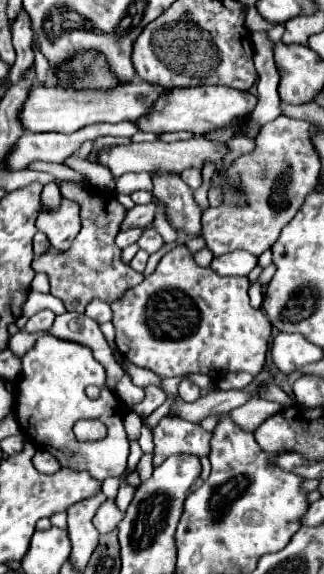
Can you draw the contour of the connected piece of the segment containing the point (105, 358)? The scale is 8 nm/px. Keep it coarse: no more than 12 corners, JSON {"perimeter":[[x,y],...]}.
{"perimeter":[[65,312],[49,334],[85,344],[107,370],[115,390],[121,372],[99,324]]}

